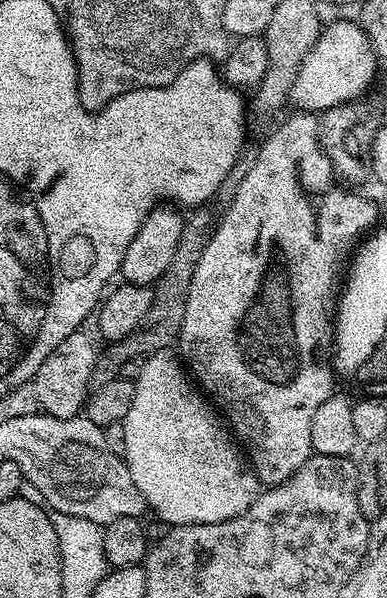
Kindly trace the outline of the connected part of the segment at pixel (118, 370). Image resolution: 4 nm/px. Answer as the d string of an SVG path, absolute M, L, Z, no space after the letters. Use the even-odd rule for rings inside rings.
M195 207L186 214L181 239L177 239L173 256L161 274L161 279L157 279L154 285L150 286L153 291L153 303L149 303L149 311L145 311L141 323L137 323L137 327L133 327L133 331L129 331L125 339L104 344L96 352L91 389L105 387L105 383L113 383L113 379L122 374L123 367L129 359L146 359L152 353L170 350L178 342L181 323L185 319L185 303L189 299L189 283L193 283L193 271L197 271L197 259L201 259L201 251L207 244L209 230L213 225L213 217L211 221L207 211L206 208Z

